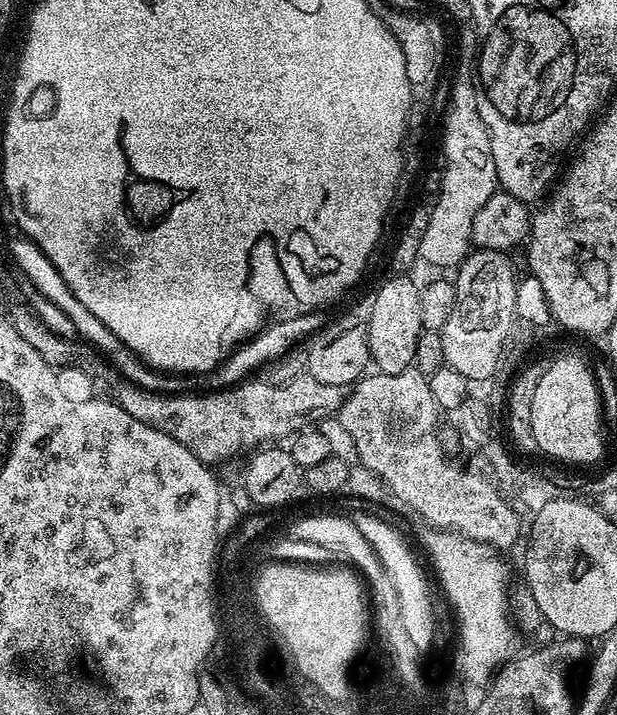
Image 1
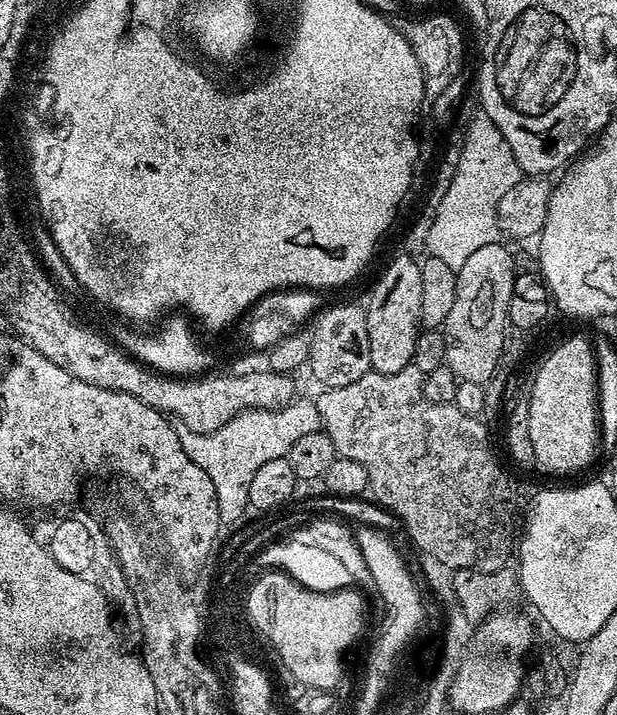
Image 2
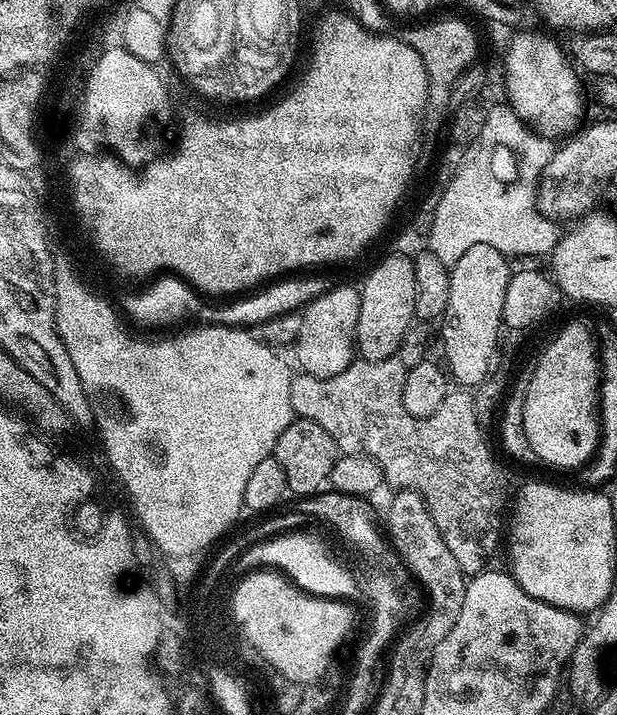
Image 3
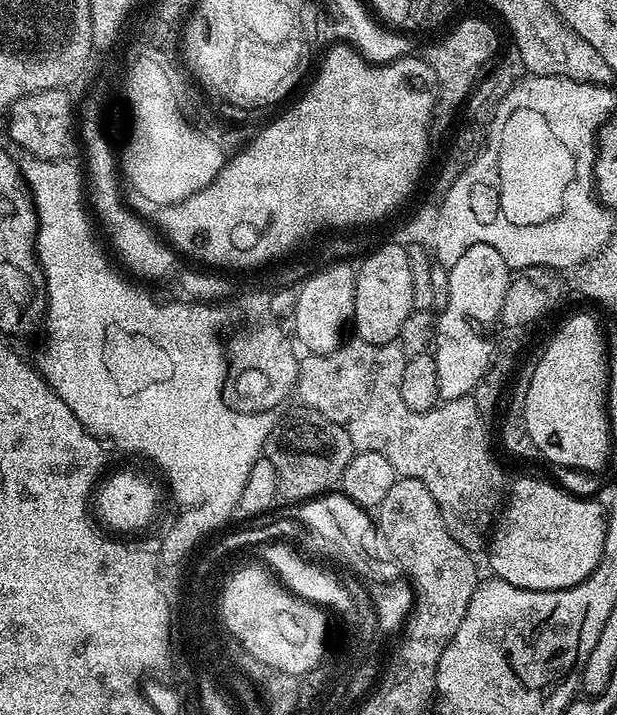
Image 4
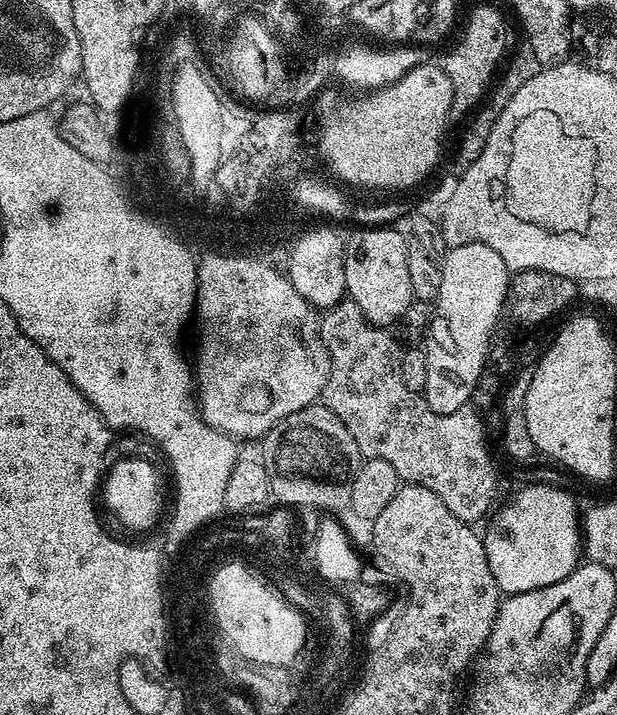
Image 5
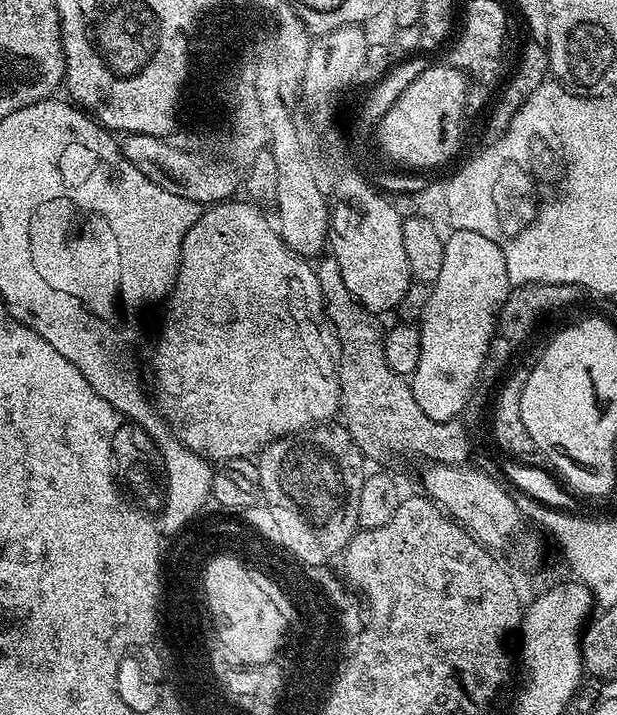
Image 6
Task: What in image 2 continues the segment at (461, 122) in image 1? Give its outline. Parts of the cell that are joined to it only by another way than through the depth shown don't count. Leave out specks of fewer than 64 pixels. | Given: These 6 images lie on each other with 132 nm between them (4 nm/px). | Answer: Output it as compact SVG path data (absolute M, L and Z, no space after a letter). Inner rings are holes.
M476 120L476 124L472 124L472 136L468 136L468 147L460 162L456 183L454 183L452 191L448 193L447 200L444 200L440 216L437 216L436 225L432 228L433 256L446 262L446 266L459 270L466 262L466 258L470 258L470 254L474 254L474 250L482 250L482 246L497 243L501 239L502 233L498 226L496 207L502 194L506 194L506 190L510 190L510 186L514 186L521 179L520 167L502 130L498 130L498 126L494 126L494 124L488 124L488 120Z

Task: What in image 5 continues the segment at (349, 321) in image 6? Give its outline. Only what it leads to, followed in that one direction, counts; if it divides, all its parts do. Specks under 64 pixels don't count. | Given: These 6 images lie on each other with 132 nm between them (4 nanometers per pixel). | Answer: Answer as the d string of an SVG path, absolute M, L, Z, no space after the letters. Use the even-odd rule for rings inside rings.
M345 298L327 309L318 327L320 339L325 341L328 351L328 361L332 363L330 374L326 378L322 403L339 418L346 430L350 430L350 438L354 438L361 457L390 462L390 466L394 466L394 470L400 475L401 481L434 490L434 494L442 498L446 510L454 514L454 518L462 516L471 520L472 517L480 516L492 496L493 485L498 481L492 456L488 453L488 440L484 437L481 413L476 411L468 414L468 406L465 406L454 410L454 414L464 414L466 422L444 422L444 414L430 410L423 395L410 390L410 386L402 382L401 349L396 348L397 337L392 337L388 328L379 328L377 324L369 322L353 300Z

